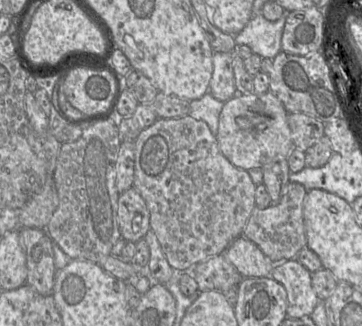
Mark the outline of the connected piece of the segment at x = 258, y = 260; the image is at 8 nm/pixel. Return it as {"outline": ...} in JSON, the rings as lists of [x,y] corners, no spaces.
{"outline":[[[243,235],[239,236],[223,253],[242,277],[267,277],[273,263],[259,247]]]}

